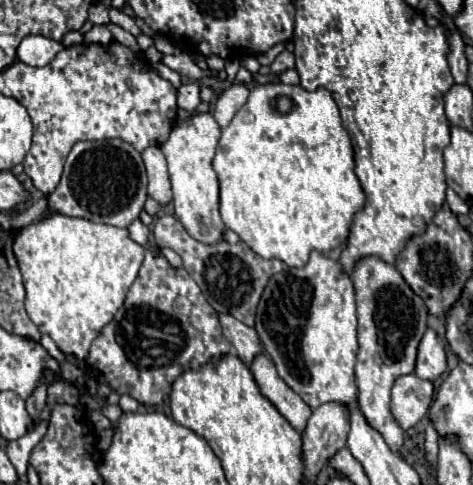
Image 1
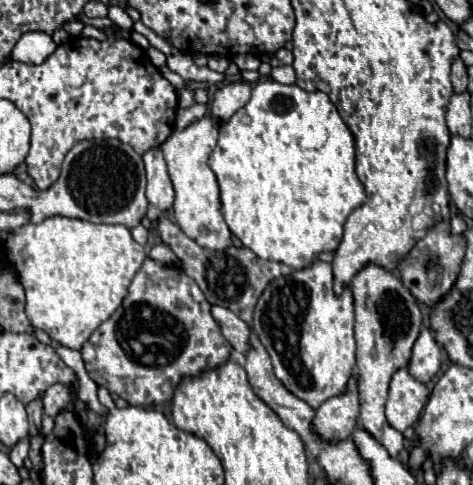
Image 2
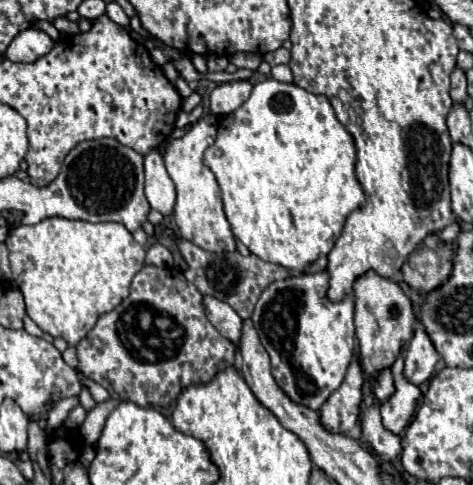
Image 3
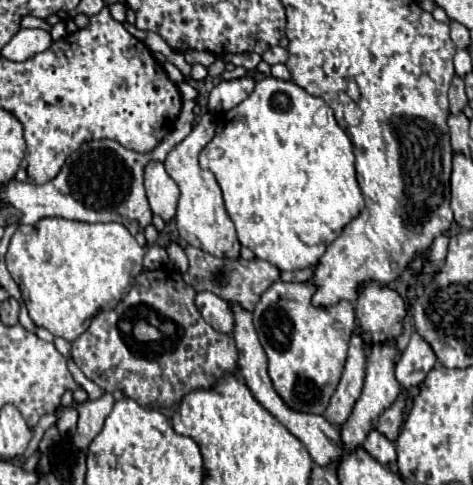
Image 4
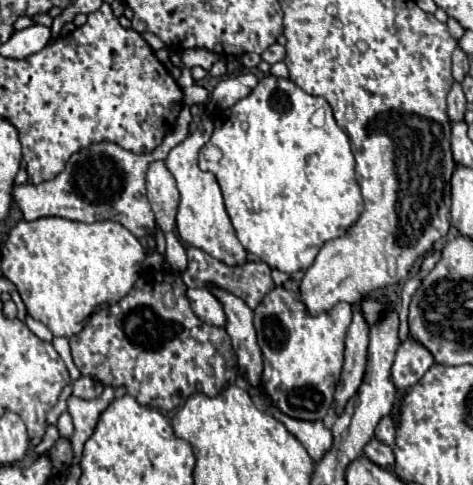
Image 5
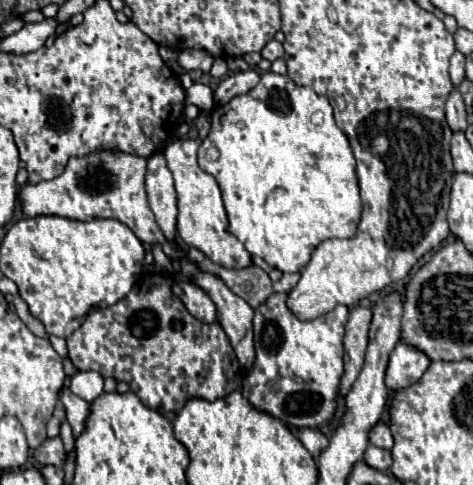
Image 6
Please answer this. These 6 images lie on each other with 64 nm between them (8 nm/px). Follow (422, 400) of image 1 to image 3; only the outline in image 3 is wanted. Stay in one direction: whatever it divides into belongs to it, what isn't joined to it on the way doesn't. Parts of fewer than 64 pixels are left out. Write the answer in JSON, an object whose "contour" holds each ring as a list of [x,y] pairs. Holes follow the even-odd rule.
{"contour":[[[405,348],[402,349],[401,354],[396,358],[396,362],[392,364],[396,392],[380,408],[380,416],[382,416],[384,428],[388,428],[392,434],[398,434],[398,436],[404,432],[404,428],[412,420],[412,414],[416,410],[416,404],[418,404],[418,398],[422,396],[418,386],[410,384],[403,376],[404,350]]]}

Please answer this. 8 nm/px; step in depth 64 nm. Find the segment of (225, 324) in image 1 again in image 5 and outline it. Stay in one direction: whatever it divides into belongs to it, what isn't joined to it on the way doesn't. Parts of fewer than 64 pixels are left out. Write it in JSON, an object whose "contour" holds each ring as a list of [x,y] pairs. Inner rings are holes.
{"contour":[[[188,288],[186,296],[188,296],[188,302],[192,304],[192,310],[196,312],[196,316],[200,320],[204,320],[210,326],[224,328],[224,324],[226,324],[224,310],[208,288]]]}

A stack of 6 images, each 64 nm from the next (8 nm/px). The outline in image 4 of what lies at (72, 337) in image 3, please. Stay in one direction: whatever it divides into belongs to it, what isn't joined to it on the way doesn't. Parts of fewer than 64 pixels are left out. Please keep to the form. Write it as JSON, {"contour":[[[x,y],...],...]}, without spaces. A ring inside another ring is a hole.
{"contour":[[[42,218],[36,224],[20,224],[16,228],[6,252],[6,268],[22,292],[34,324],[72,342],[90,326],[100,310],[114,308],[130,292],[134,278],[142,270],[144,254],[146,250],[118,222],[86,224],[66,218]]]}

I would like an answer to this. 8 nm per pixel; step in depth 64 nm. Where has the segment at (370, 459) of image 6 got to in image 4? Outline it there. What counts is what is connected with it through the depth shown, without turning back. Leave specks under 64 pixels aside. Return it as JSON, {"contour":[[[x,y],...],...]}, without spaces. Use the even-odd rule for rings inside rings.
{"contour":[[[372,430],[368,434],[368,438],[364,440],[362,448],[366,448],[366,452],[370,456],[376,456],[376,460],[380,460],[380,464],[384,464],[384,466],[396,462],[396,444],[390,442],[386,436],[382,436],[376,430]]]}

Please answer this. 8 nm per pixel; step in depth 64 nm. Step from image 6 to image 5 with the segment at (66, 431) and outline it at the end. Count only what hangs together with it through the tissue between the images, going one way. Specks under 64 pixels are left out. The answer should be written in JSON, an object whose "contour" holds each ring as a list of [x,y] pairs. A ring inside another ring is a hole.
{"contour":[[[64,412],[64,414],[58,418],[58,424],[56,424],[56,426],[58,426],[58,430],[60,430],[60,436],[70,440],[70,436],[72,436],[72,432],[74,432],[74,426],[72,426],[72,418],[70,418],[68,412]]]}

